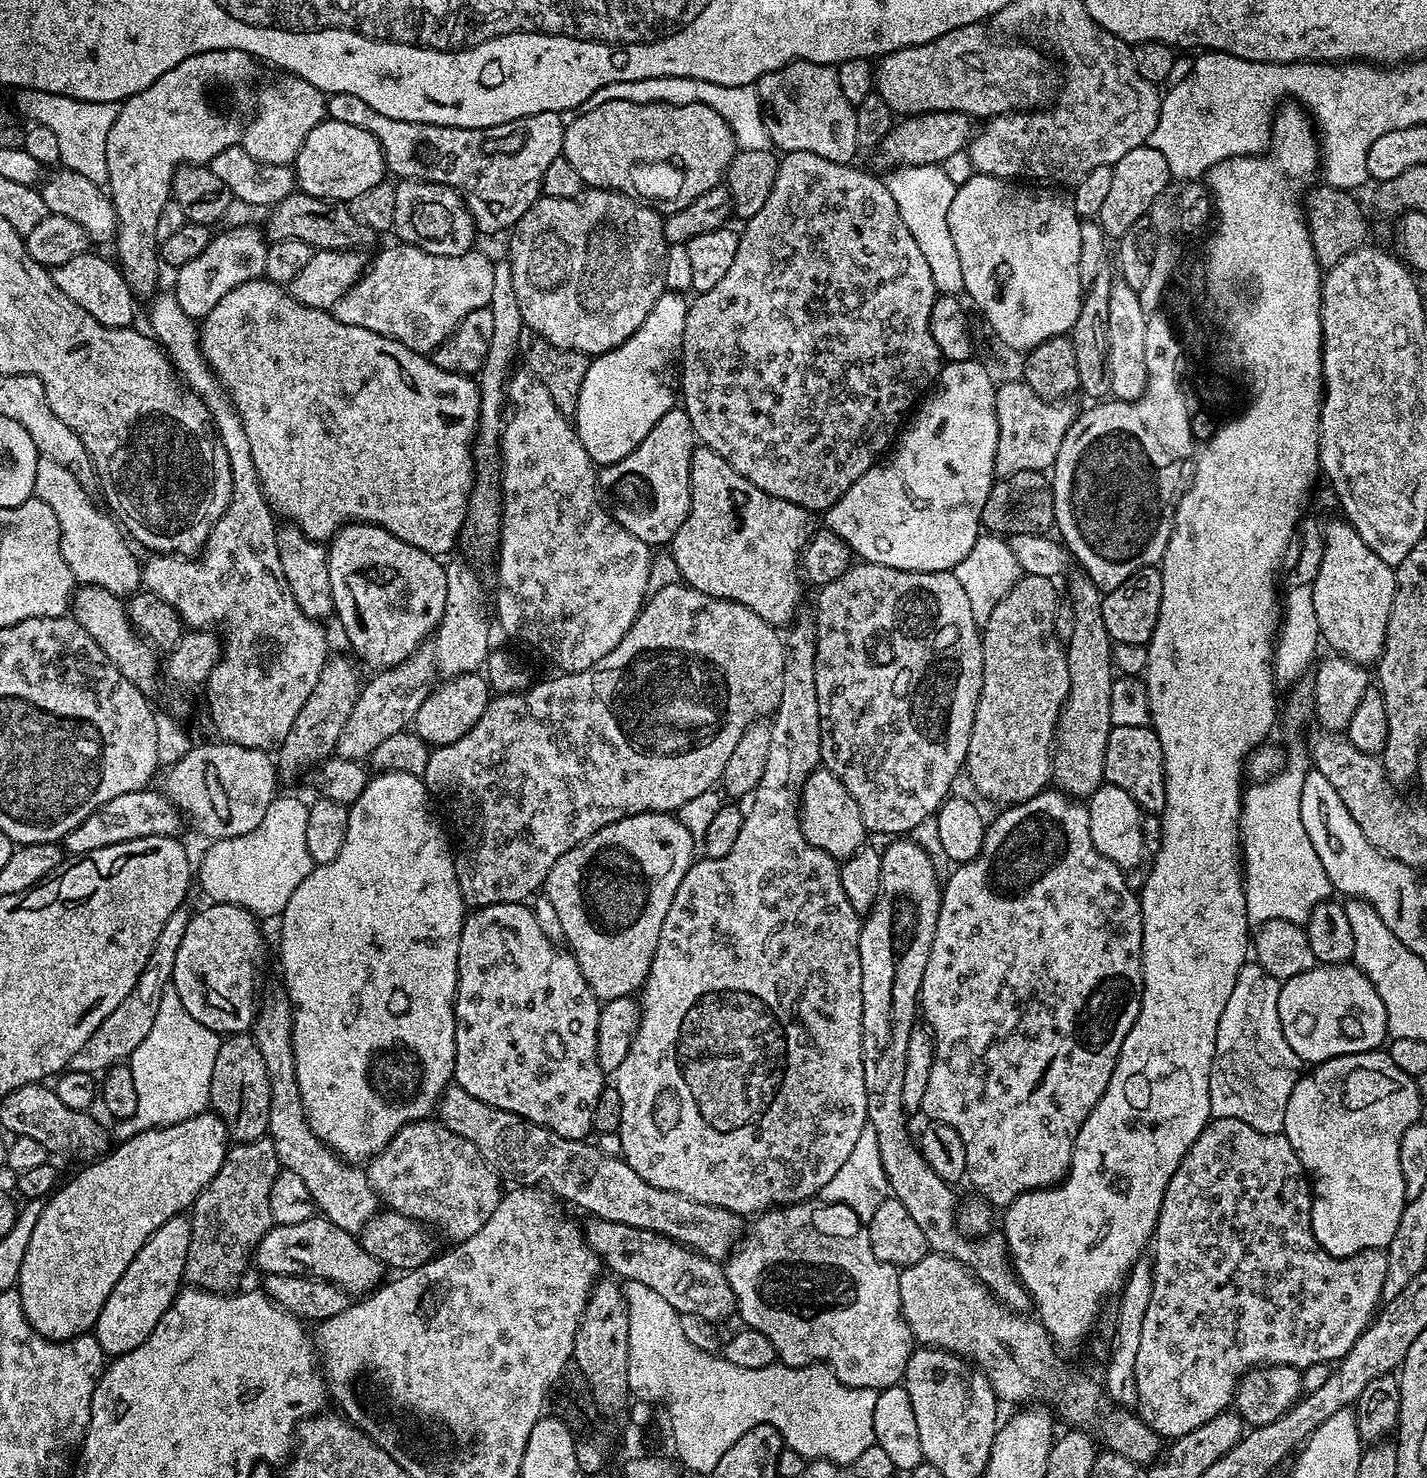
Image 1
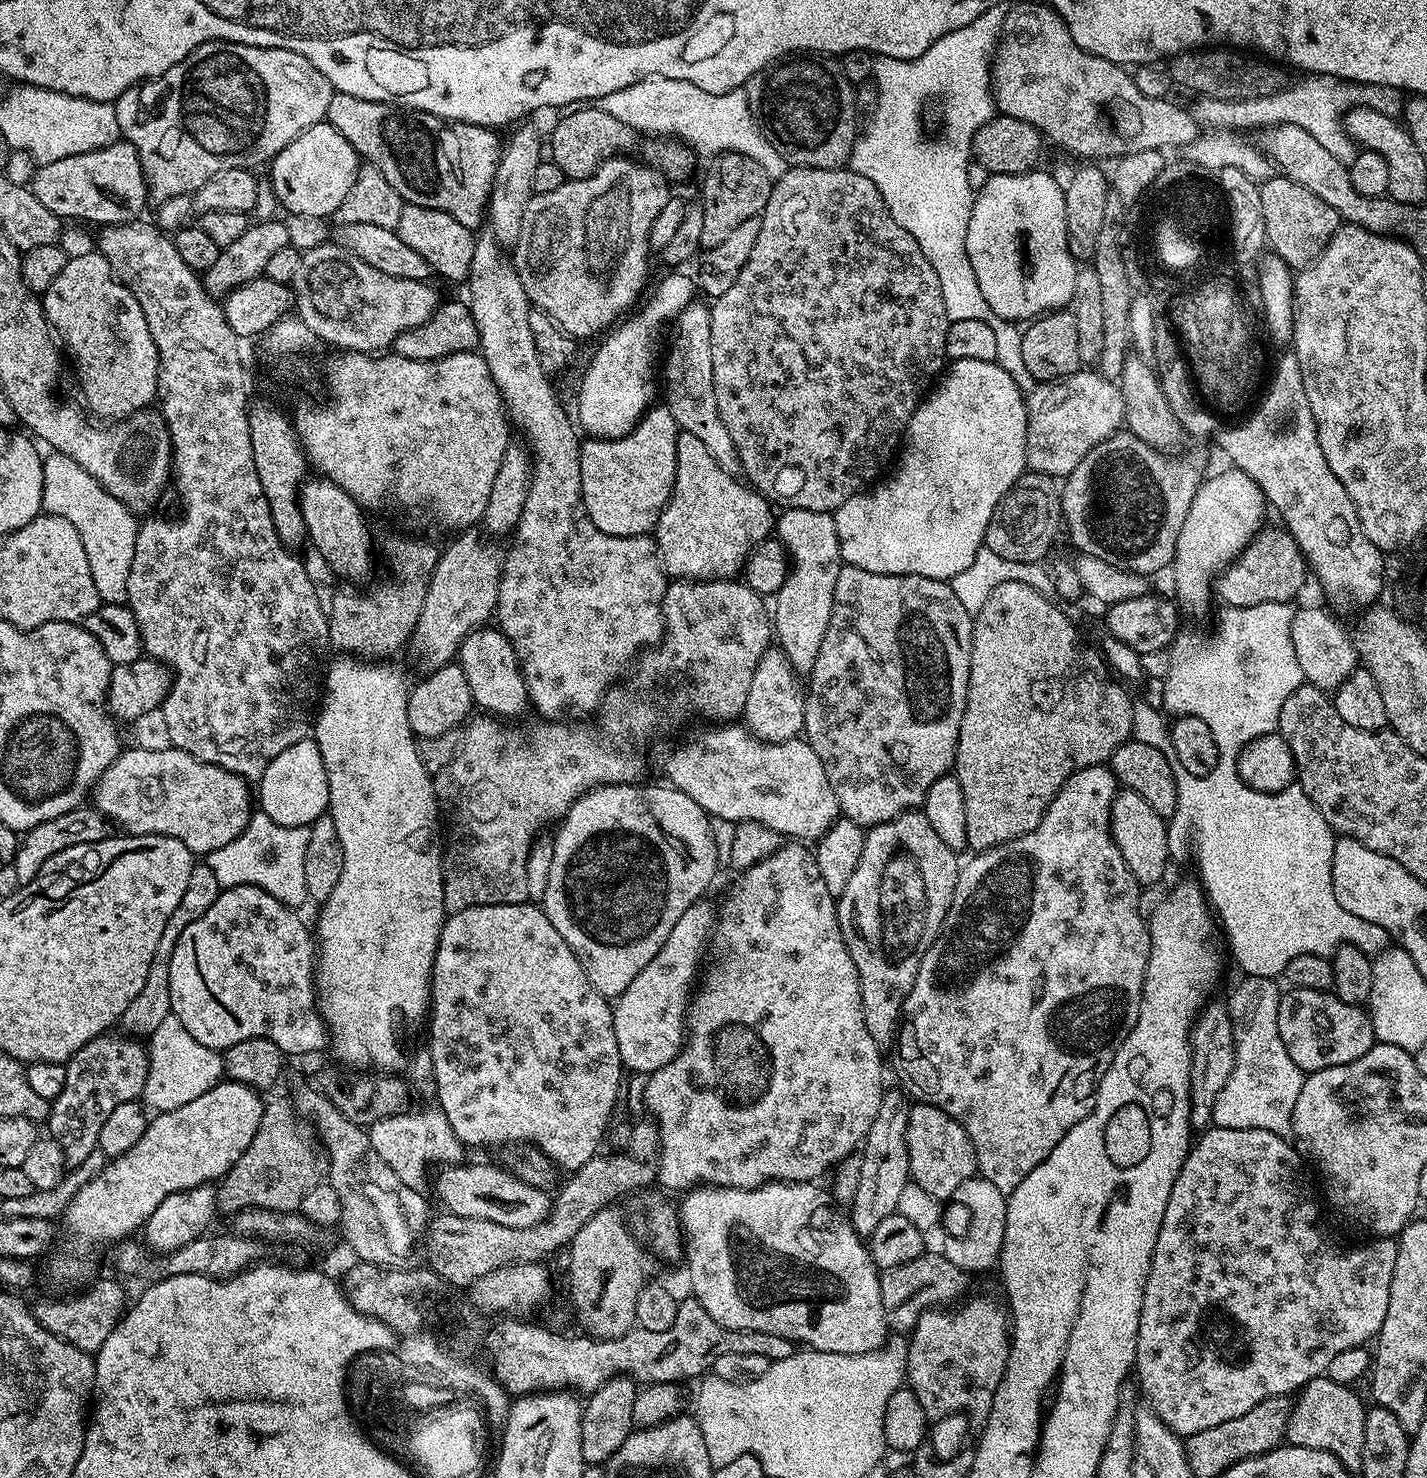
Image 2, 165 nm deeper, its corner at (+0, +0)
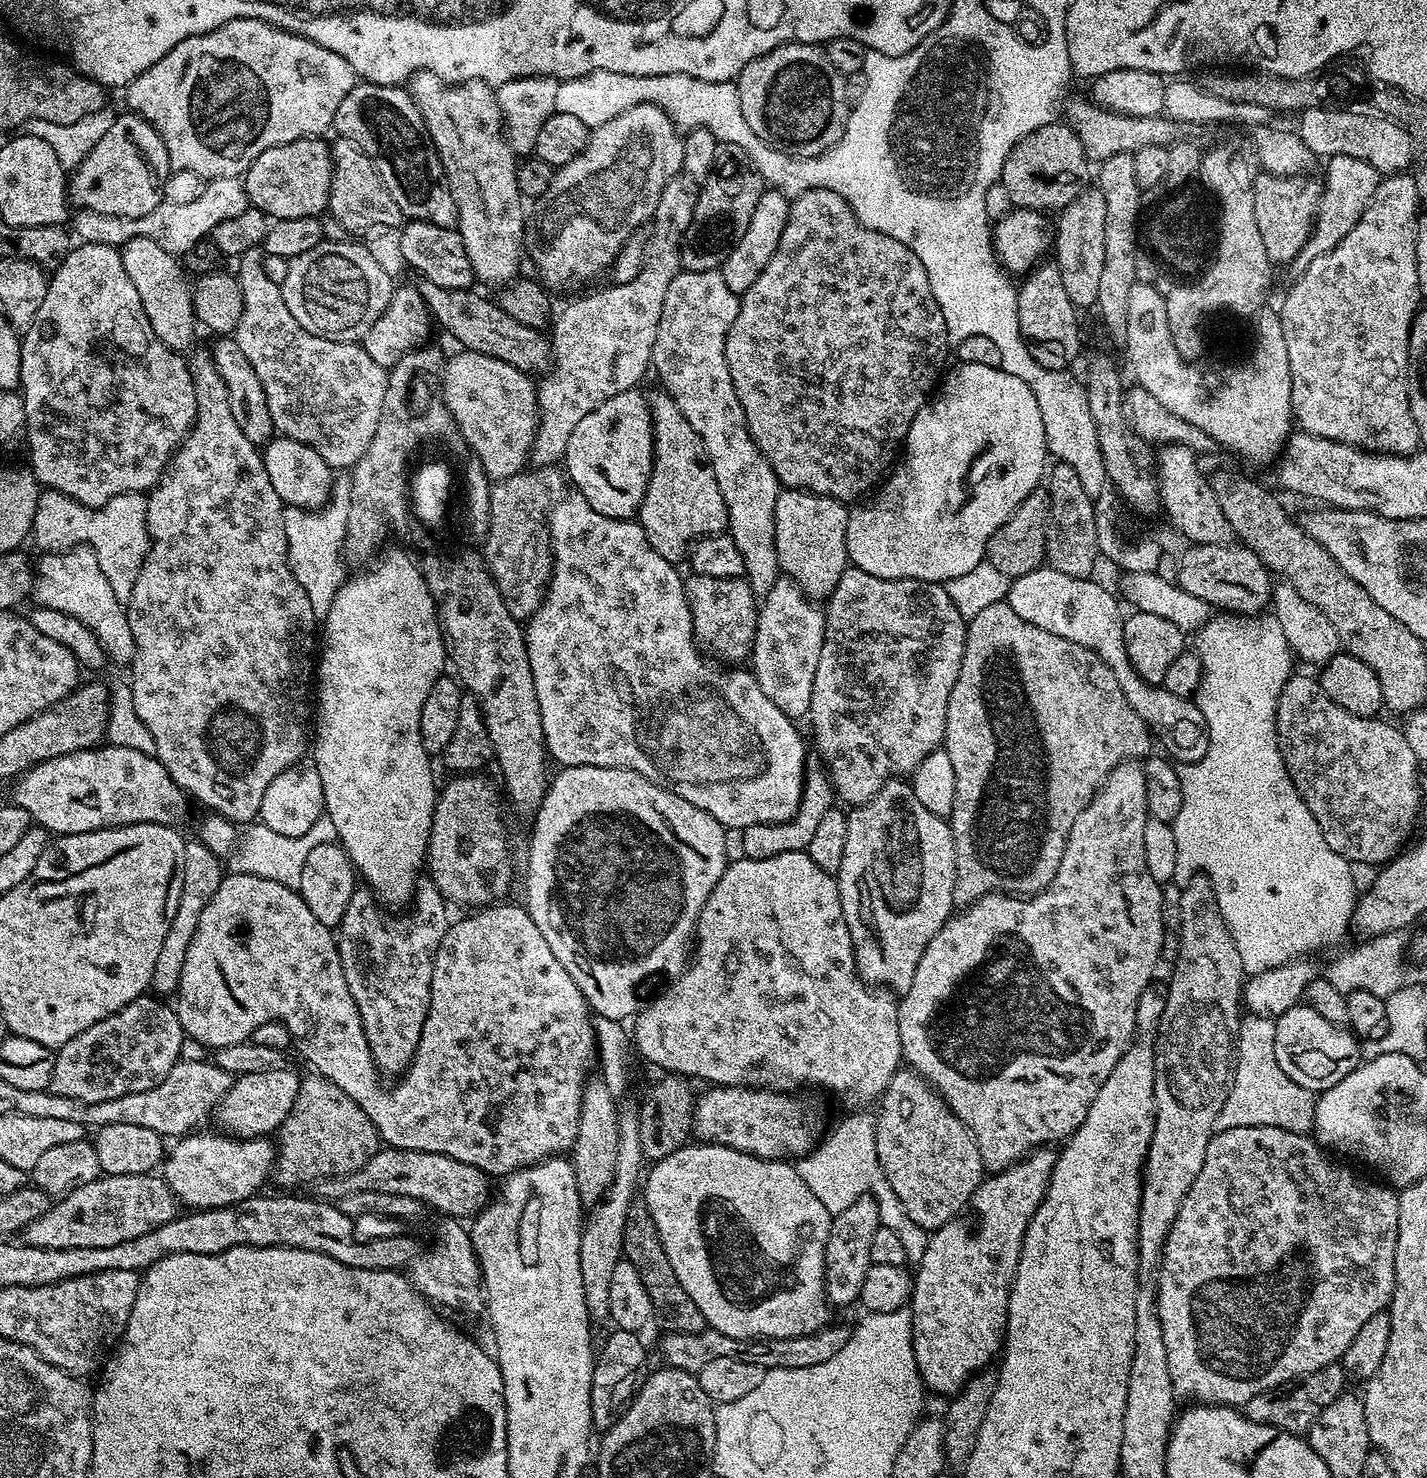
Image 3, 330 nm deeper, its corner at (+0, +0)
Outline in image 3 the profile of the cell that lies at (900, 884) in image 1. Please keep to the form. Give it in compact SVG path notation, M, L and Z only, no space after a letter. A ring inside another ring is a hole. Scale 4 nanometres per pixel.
M904 778L888 781L882 786L882 790L878 790L878 794L874 794L874 798L870 798L864 804L855 805L847 813L847 817L846 850L842 850L842 866L836 876L836 885L840 891L842 914L846 918L846 926L850 930L850 938L854 946L856 969L866 984L886 988L893 994L903 994L910 990L910 982L914 982L914 970L918 970L918 962L922 962L922 954L926 950L926 946L930 946L930 938L934 938L934 934L938 934L938 930L942 930L942 926L954 912L956 855L954 854L952 826L945 817L930 814L930 810L926 810L926 806L922 806L922 802L918 802L911 783Z

